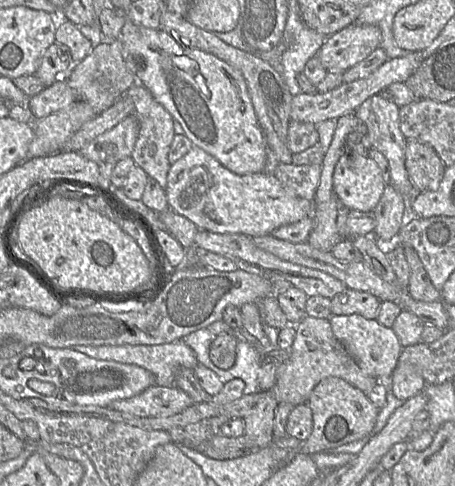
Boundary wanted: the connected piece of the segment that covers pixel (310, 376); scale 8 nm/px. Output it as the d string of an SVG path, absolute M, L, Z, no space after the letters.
M306 315L295 327L296 335L289 349L288 359L278 365L276 384L273 388L278 403L287 403L292 407L306 404L314 387L327 377L342 378L366 394L377 384L378 380L365 373L336 339L329 319Z

